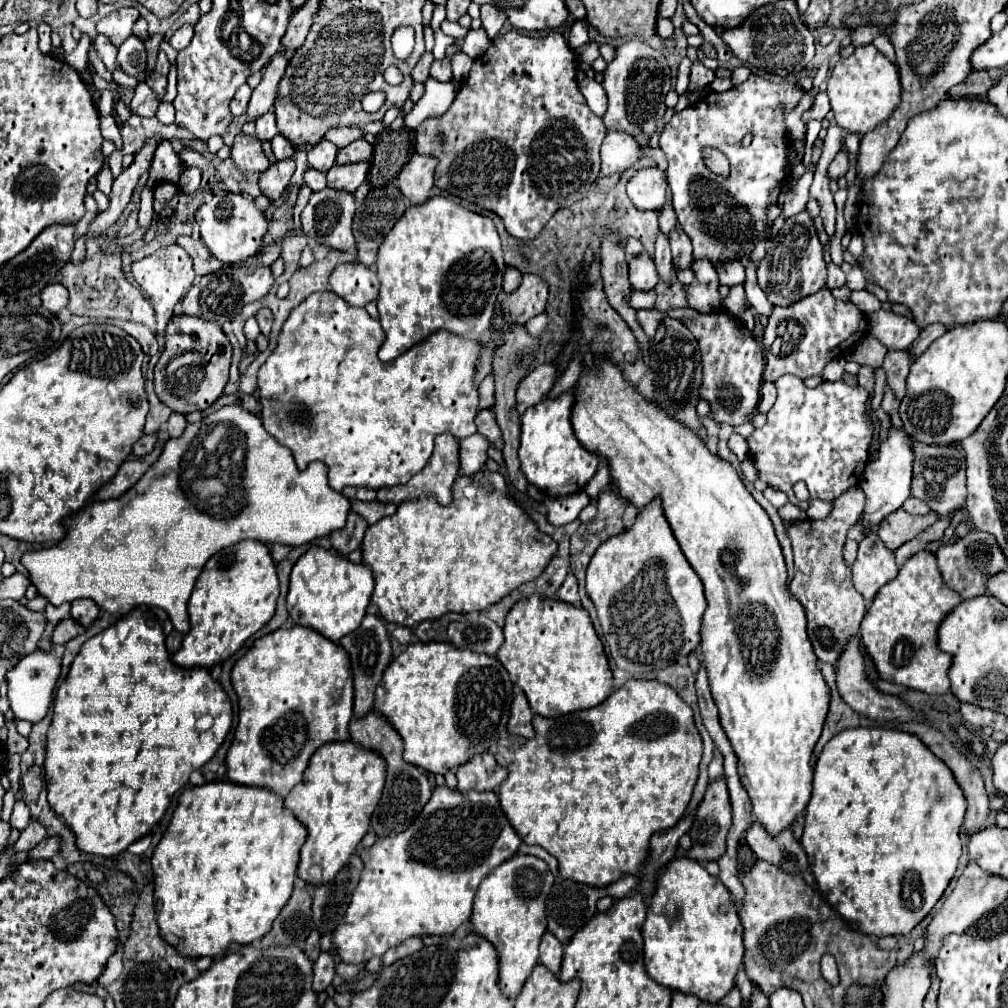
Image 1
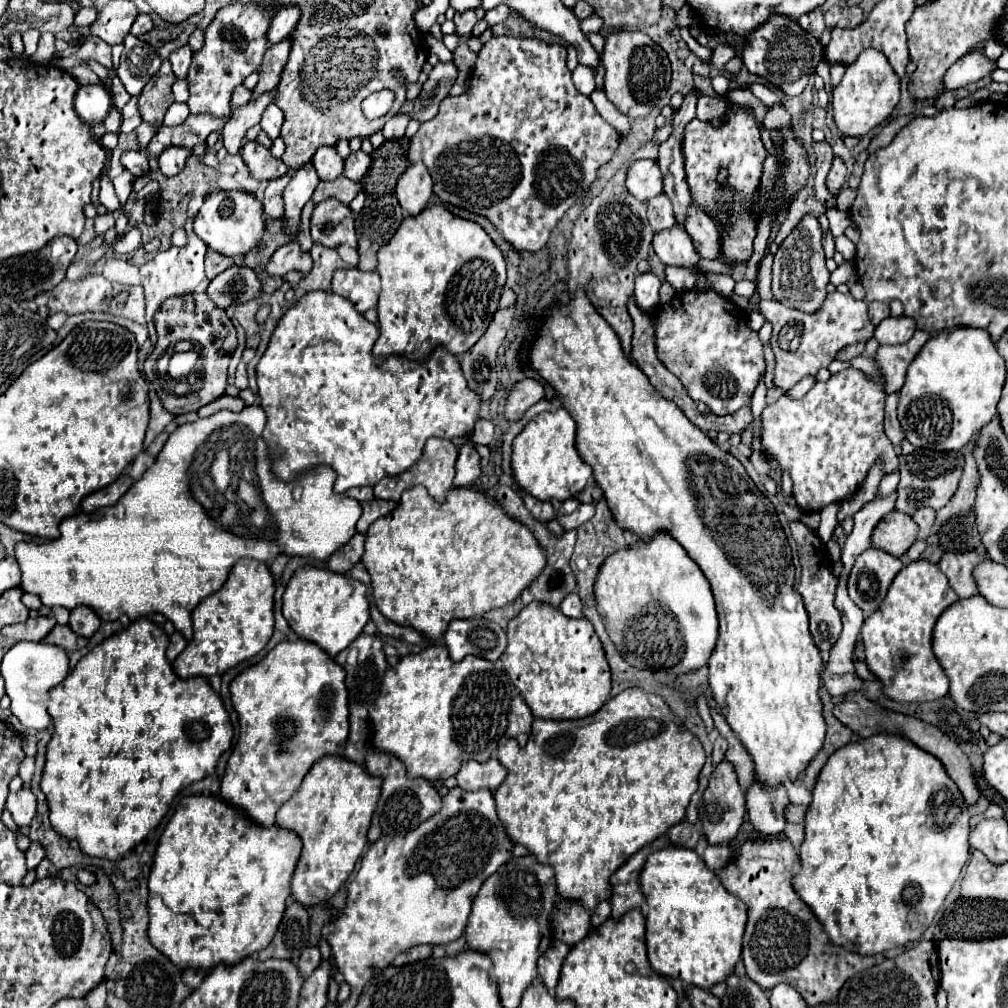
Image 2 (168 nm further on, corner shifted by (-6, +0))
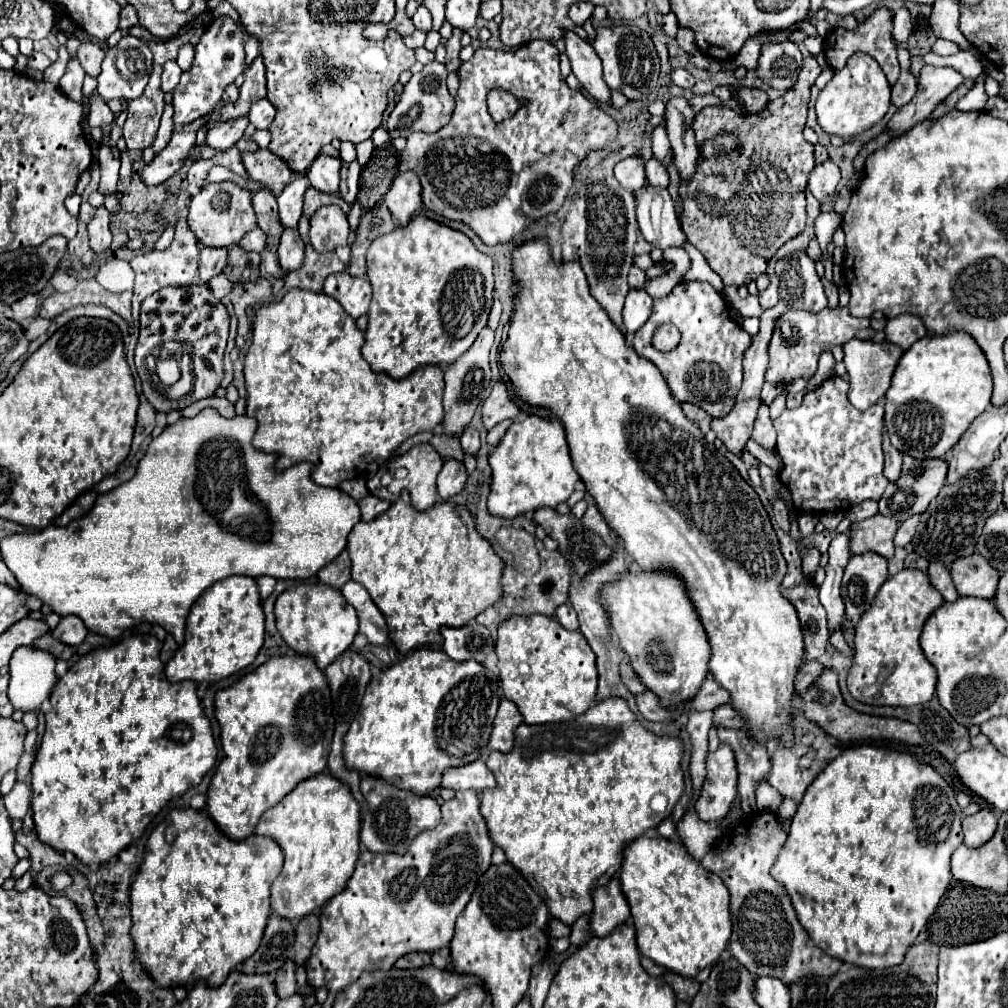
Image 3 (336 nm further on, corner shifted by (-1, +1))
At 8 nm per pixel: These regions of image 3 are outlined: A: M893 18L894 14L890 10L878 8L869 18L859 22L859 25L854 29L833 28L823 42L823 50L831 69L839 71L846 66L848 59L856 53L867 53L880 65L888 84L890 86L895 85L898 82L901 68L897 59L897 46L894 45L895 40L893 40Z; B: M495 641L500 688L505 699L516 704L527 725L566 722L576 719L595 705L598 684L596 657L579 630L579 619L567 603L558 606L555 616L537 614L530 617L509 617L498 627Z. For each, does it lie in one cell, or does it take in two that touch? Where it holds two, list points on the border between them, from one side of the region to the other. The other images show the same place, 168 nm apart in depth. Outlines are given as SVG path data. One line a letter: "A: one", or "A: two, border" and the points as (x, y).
A: one
B: two, border (555, 616), (555, 619), (565, 628), (578, 630)

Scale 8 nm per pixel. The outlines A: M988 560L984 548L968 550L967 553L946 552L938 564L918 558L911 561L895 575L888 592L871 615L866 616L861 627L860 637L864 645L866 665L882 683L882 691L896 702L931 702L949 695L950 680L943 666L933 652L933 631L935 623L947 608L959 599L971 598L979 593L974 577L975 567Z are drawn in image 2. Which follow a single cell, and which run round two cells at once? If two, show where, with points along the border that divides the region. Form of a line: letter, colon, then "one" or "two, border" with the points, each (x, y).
A: two, border (938, 564), (940, 571), (947, 578), (950, 588), (959, 598)

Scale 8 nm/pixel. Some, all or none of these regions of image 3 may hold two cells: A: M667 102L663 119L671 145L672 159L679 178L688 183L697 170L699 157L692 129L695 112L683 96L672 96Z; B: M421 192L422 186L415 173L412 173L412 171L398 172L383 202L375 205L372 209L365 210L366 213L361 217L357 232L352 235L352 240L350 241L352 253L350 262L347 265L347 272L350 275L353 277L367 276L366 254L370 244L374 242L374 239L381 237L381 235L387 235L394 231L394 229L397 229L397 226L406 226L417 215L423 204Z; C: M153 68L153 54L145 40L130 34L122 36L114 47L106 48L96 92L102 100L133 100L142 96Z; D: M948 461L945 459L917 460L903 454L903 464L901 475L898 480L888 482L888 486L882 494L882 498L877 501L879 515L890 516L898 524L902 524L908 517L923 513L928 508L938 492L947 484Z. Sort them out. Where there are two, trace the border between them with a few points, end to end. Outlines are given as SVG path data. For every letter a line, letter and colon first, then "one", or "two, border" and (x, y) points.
A: one
B: two, border (382, 203), (389, 210), (397, 225)
C: one
D: one

